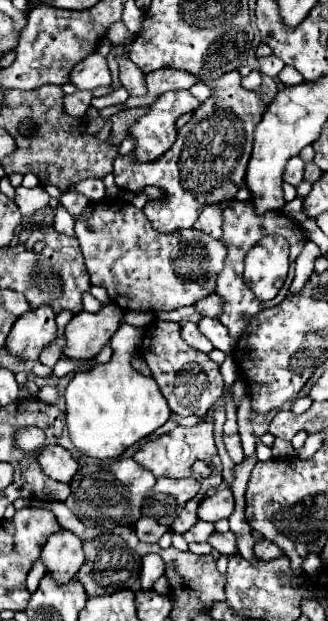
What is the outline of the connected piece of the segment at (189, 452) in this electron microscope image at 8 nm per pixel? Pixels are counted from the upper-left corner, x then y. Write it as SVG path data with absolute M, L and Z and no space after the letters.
M209 411L207 413L207 421L203 421L203 423L197 423L195 427L175 427L173 431L169 431L169 433L165 433L165 435L161 435L161 437L157 437L157 439L153 439L153 441L147 441L135 455L133 455L133 459L139 463L139 465L143 465L145 469L149 469L155 477L168 477L168 478L187 478L195 477L195 473L193 473L193 463L195 461L205 461L207 463L207 467L211 469L211 475L209 475L209 485L213 487L213 485L217 485L217 483L213 483L213 477L221 477L221 469L223 469L223 465L221 465L221 461L219 461L219 457L217 457L217 447L215 447L215 441L213 441L213 411Z

